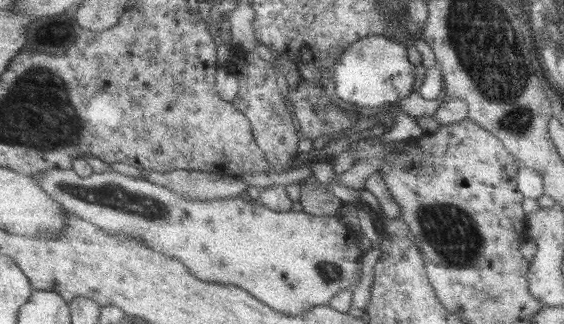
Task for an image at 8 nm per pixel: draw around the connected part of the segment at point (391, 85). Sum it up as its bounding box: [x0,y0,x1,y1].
[335,35,417,108]

